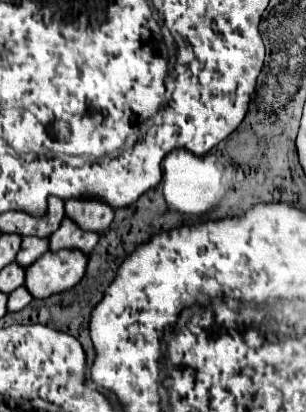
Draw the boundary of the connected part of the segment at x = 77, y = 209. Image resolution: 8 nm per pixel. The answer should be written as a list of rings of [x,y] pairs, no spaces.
[[[70,199],[64,203],[64,215],[72,219],[80,229],[102,233],[114,219],[114,209],[100,201]]]

